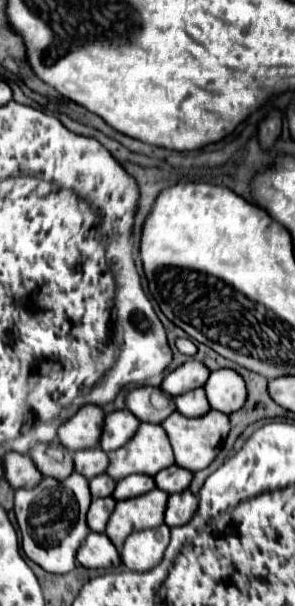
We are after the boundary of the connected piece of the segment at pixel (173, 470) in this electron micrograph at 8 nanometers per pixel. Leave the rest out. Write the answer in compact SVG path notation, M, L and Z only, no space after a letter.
M172 465L172 467L164 469L164 471L160 471L154 477L154 481L156 481L156 487L160 487L162 491L178 493L178 491L188 489L188 485L192 481L192 473L182 469L182 467L178 467L178 465Z

